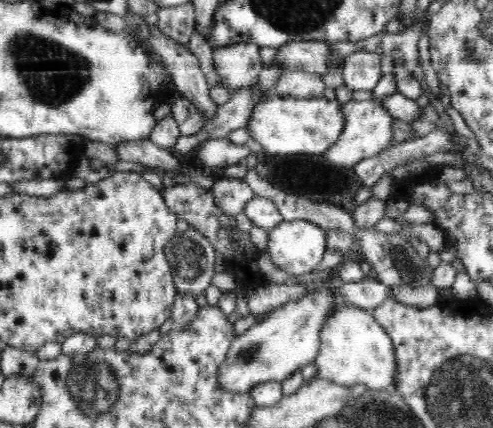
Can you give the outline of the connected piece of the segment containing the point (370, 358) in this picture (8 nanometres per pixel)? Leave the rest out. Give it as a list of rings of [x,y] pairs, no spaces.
[[[343,301],[340,302],[340,305],[342,306],[337,308],[337,310],[335,310],[333,314],[330,315],[329,322],[325,324],[325,330],[321,332],[322,344],[321,350],[318,354],[317,362],[315,363],[317,366],[317,373],[315,376],[319,378],[325,378],[329,381],[333,381],[337,384],[345,385],[348,387],[354,386],[356,384],[365,384],[367,389],[375,392],[393,391],[397,387],[398,382],[398,359],[397,356],[395,356],[395,347],[393,341],[391,340],[391,337],[389,334],[387,334],[387,331],[385,331],[384,328],[376,322],[371,312],[365,312],[364,310],[361,310],[355,306],[347,305],[343,303]]]

